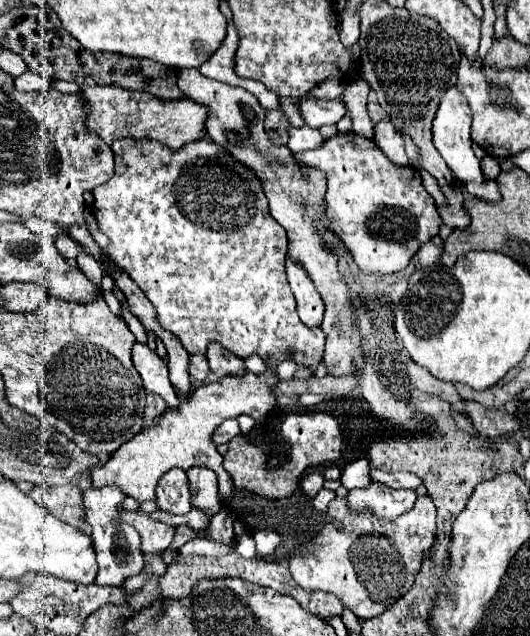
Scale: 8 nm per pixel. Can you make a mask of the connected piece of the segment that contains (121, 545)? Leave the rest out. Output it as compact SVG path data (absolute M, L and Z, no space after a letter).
M87 470L79 474L77 488L81 490L85 498L83 504L87 512L87 522L93 528L91 538L93 538L93 548L95 548L97 564L99 564L99 574L97 574L95 584L97 586L121 586L129 576L139 574L143 568L143 554L139 550L139 534L133 526L123 524L117 514L117 506L119 502L125 500L125 494L121 494L121 490L117 490L115 486L95 488Z

